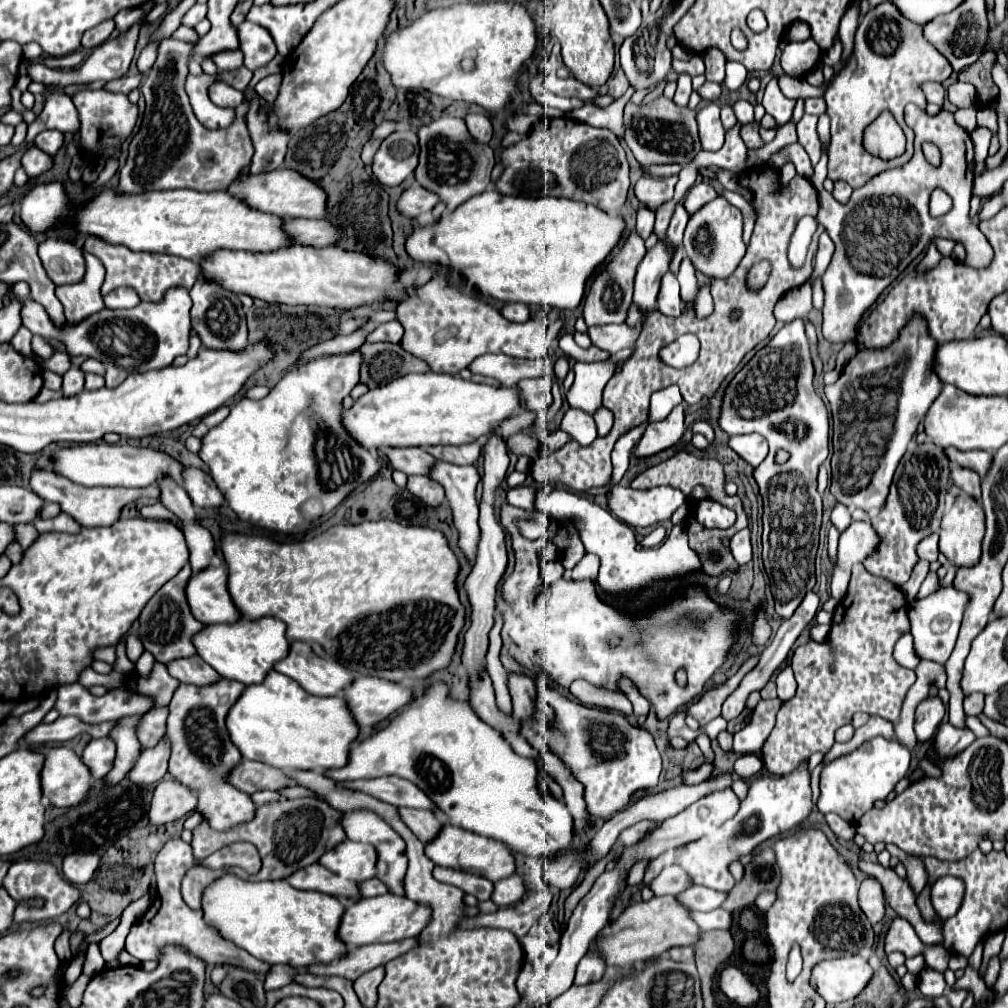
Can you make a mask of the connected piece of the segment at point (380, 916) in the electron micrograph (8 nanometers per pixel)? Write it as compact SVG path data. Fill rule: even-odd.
M383 894L375 898L363 898L359 902L347 904L337 936L347 948L355 946L365 946L365 944L377 944L377 942L397 942L403 938L417 936L425 924L431 918L431 910L427 906L415 904L405 896L393 896L393 894Z

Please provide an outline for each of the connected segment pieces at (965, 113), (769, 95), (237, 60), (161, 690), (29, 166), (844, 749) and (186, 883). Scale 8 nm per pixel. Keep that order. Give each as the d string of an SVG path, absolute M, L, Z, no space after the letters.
M957 110L955 112L955 120L961 128L965 128L967 132L973 132L975 130L975 112L973 110Z
M773 78L767 88L765 88L765 96L761 100L763 108L767 110L767 114L771 114L777 124L787 124L793 116L793 108L795 108L795 100L785 98L783 92L777 86L777 78Z
M237 50L237 54L217 54L217 58L211 58L219 70L235 70L243 64L243 54Z
M155 664L153 672L149 678L141 678L137 674L133 674L133 678L129 680L129 690L139 692L139 694L149 694L155 698L155 706L167 706L171 702L173 690L177 690L179 682L167 672L167 668L163 664Z
M31 146L31 148L23 154L21 162L23 162L23 168L27 170L27 176L29 176L29 178L41 176L41 174L45 174L47 170L53 168L53 156L45 154L45 152L39 150L37 146Z
M869 716L869 722L861 728L855 730L855 736L845 742L845 744L835 744L833 750L829 750L829 754L825 758L835 758L835 756L841 756L841 754L847 754L849 750L855 750L859 746L859 742L867 742L869 738L875 738L875 736L883 736L883 738L889 738L893 740L895 738L895 732L893 732L893 724L891 722L885 722L885 718L881 716Z
M195 864L193 868L187 870L183 882L181 882L181 896L185 904L193 910L199 910L201 906L201 892L219 876L223 876L221 870L209 870L201 864Z

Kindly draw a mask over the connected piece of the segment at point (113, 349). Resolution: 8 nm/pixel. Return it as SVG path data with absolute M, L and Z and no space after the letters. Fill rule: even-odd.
M175 286L169 288L163 296L161 302L141 302L139 306L131 308L131 310L101 310L91 314L89 318L81 320L81 322L67 322L65 328L55 326L55 322L49 318L49 314L45 312L45 308L41 304L37 304L35 300L25 302L21 316L23 316L23 326L27 326L33 334L49 340L57 340L65 346L69 356L87 356L87 358L97 358L105 364L105 386L109 388L117 388L131 372L149 372L155 368L165 368L169 366L177 356L185 354L189 348L189 330L191 330L191 320L189 320L189 310L191 310L191 298L189 298L189 290L183 286Z

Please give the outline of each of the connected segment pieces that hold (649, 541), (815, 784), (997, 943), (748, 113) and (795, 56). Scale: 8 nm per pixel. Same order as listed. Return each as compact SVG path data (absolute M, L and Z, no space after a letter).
M657 526L654 531L652 531L649 535L645 536L643 541L640 542L640 545L645 548L651 548L661 544L666 537L666 529L665 527Z
M821 762L821 764L819 764L815 770L811 772L812 800L814 804L817 803L820 794L819 781L821 770L823 770L823 762Z
M1001 930L1001 932L995 932L995 934L991 934L991 936L989 936L989 942L985 944L985 952L983 952L983 966L980 966L979 969L979 975L981 977L985 974L985 966L987 966L989 958L991 958L993 954L999 954L999 952L1001 952L1003 938L1005 938L1005 932L1003 932L1003 930Z
M737 100L731 108L733 108L733 112L735 112L735 118L737 118L741 124L753 122L753 104L751 104L751 102L747 102L747 100Z
M812 38L789 42L781 52L781 68L789 76L807 76L821 58L821 48Z

